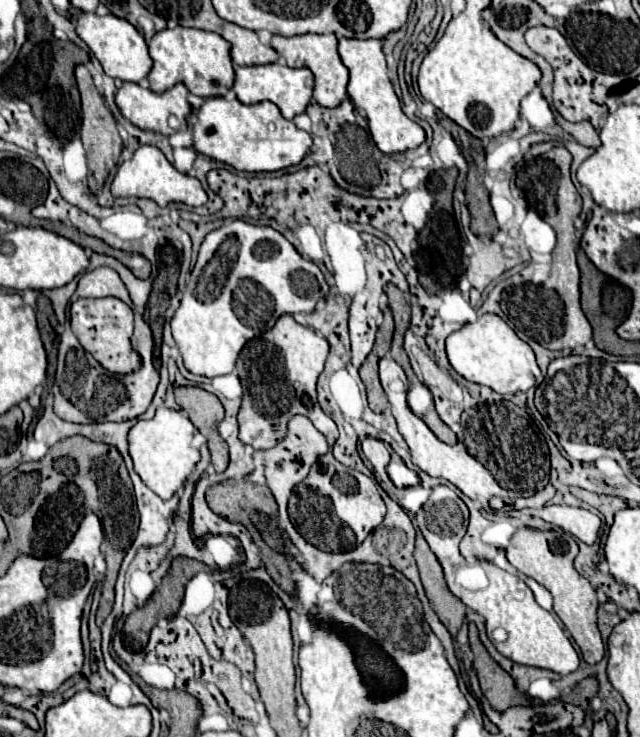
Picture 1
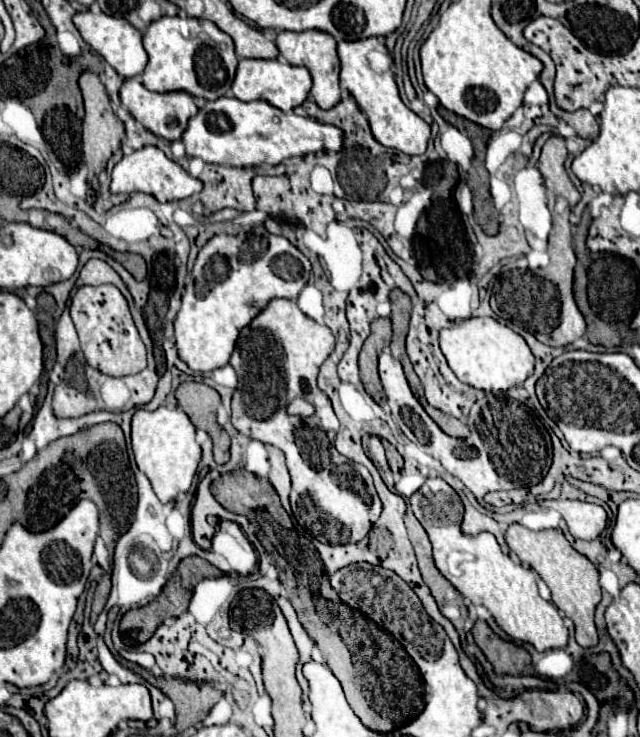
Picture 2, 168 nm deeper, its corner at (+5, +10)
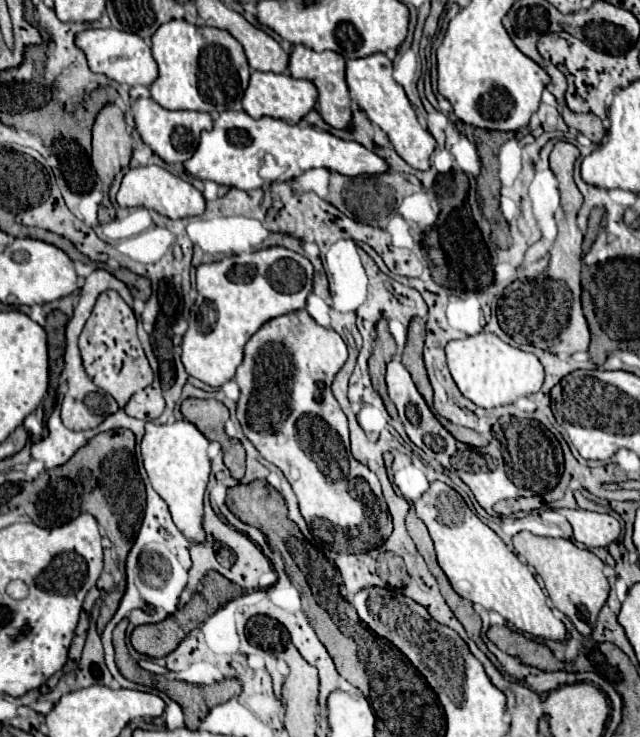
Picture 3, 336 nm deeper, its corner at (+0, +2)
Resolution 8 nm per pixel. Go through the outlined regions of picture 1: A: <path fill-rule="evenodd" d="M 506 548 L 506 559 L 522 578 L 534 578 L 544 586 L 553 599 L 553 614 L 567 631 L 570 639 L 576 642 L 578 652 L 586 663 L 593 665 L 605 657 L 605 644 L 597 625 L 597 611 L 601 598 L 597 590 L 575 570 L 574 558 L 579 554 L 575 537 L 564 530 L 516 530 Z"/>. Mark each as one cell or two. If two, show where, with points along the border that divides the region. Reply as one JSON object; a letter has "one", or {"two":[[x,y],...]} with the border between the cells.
{"A":"one"}

